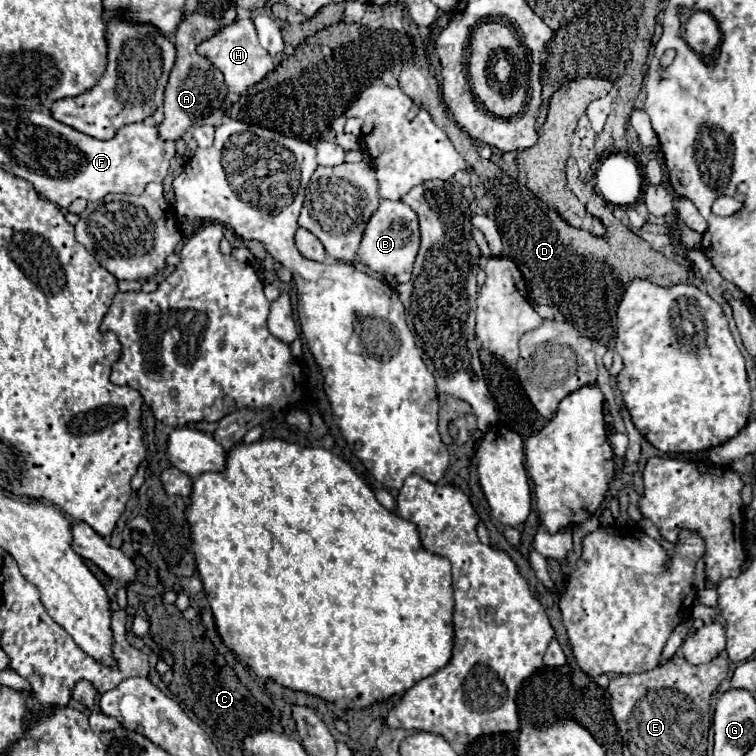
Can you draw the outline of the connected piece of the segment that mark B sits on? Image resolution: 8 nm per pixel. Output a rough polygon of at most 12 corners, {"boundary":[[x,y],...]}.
{"boundary":[[382,199],[358,261],[376,273],[412,271],[416,213]]}

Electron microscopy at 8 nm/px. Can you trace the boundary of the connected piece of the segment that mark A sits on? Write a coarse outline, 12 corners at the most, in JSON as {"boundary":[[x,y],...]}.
{"boundary":[[182,17],[164,93],[162,139],[224,105],[224,75],[196,47],[236,21]]}

